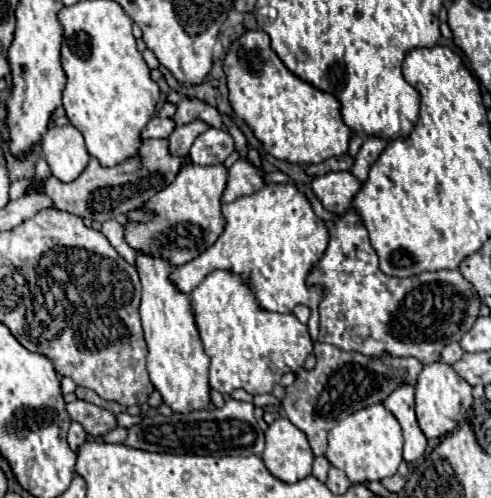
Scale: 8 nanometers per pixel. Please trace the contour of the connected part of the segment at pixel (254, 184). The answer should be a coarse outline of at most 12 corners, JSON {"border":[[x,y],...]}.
{"border":[[236,160],[220,202],[254,194],[264,186],[262,170]]}

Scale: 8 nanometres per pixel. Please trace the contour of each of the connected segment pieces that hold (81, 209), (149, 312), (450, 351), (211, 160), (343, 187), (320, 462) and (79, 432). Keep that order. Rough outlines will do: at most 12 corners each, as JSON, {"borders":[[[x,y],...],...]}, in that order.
{"borders":[[[166,140],[104,168],[96,158],[74,182],[50,176],[54,208],[106,222],[140,208],[184,160]],[[138,254],[150,382],[172,412],[210,404],[210,358],[166,260]],[[456,342],[442,350],[442,362],[454,364],[462,358]],[[210,128],[190,146],[194,164],[222,164],[234,152],[228,132]],[[350,172],[324,174],[310,186],[334,214],[350,208],[360,182]],[[326,456],[314,460],[314,476],[326,480],[330,462]],[[78,422],[68,430],[68,446],[78,450],[86,442],[86,432]]]}

